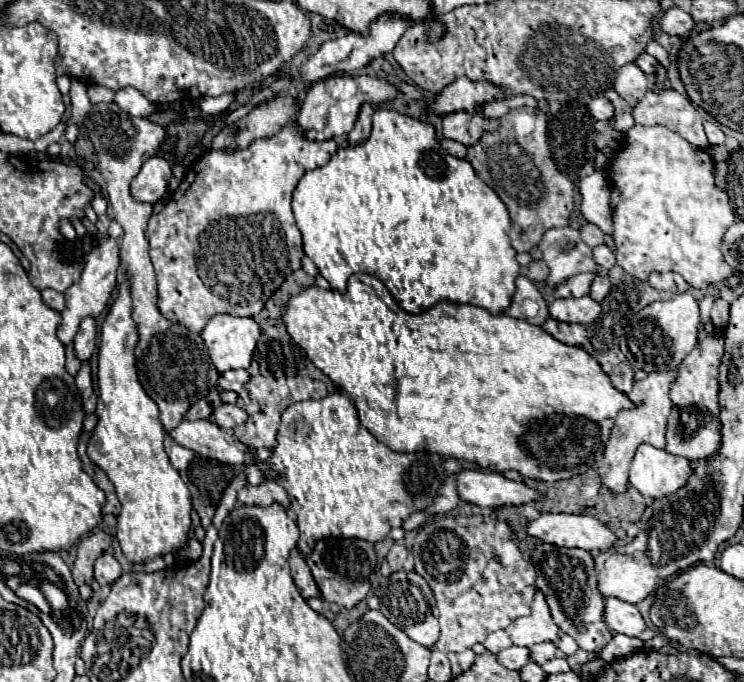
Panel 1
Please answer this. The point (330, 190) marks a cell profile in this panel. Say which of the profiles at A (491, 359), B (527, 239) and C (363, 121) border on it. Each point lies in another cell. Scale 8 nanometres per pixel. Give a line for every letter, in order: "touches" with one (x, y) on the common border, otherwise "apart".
A: touches (403, 308)
B: touches (499, 198)
C: touches (370, 132)

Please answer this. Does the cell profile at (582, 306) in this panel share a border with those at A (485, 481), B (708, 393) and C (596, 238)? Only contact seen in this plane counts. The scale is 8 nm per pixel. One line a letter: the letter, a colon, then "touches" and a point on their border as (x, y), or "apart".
A: apart
B: apart
C: apart

